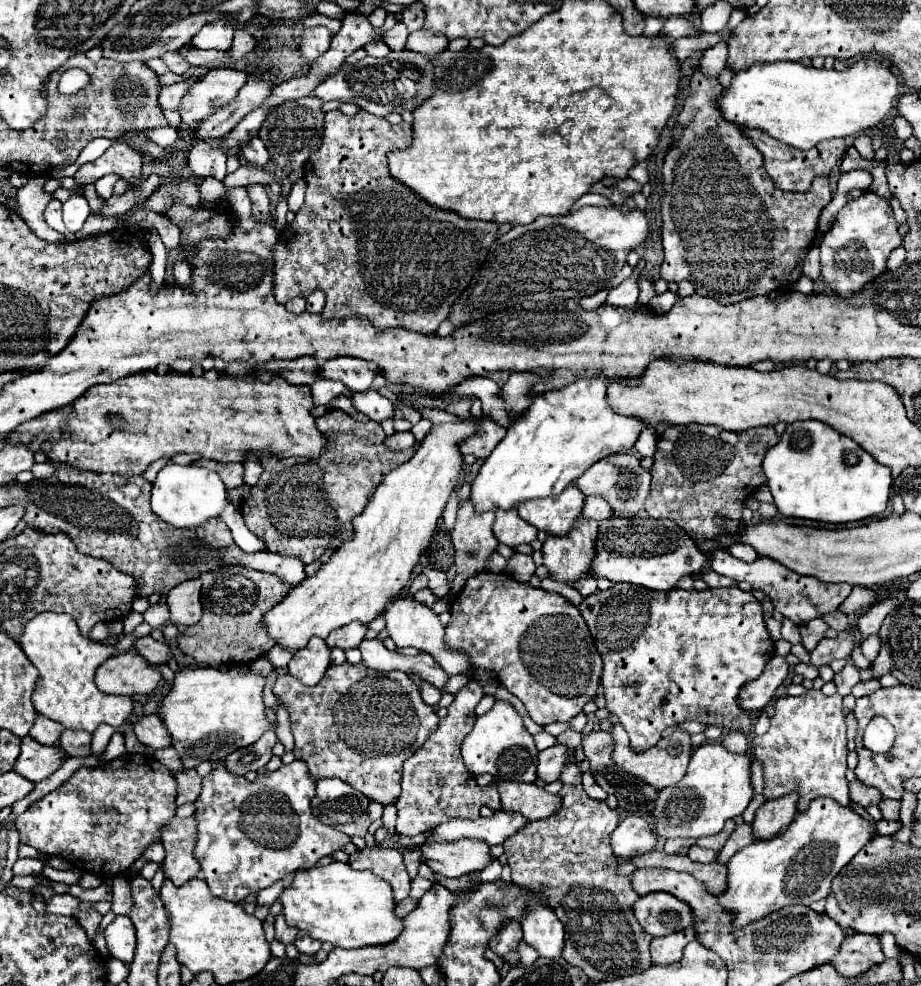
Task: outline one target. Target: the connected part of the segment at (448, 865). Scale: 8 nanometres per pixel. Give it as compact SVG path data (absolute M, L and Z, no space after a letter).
M456 840L454 844L422 844L420 860L430 866L434 874L458 878L468 872L486 868L490 860L490 846L480 840Z

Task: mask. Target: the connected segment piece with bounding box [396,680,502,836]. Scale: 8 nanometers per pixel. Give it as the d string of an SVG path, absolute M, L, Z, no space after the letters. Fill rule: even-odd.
M470 680L462 690L458 690L454 702L448 706L448 716L440 720L438 730L432 732L430 738L424 742L424 746L404 762L402 796L396 802L398 834L416 836L420 832L434 828L434 824L442 824L442 820L450 820L450 818L476 820L480 816L482 806L502 810L494 782L480 788L476 784L476 778L470 776L470 772L466 770L460 756L462 740L474 726L474 720L476 720L474 708L482 696L484 696L482 686L476 680Z

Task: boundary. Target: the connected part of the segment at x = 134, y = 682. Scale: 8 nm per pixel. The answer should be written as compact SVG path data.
M136 650L112 656L96 670L96 686L104 694L152 694L160 680L162 674Z

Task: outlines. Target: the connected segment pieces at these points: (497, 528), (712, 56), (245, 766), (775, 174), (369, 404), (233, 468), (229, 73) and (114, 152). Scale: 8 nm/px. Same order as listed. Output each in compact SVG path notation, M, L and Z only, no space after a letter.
M512 508L512 512L496 512L496 522L494 522L494 536L498 538L498 542L514 548L518 544L530 544L536 538L538 530L534 526L530 526L528 522L524 522L516 508Z
M726 42L716 44L714 48L704 52L704 56L700 60L702 62L700 64L702 72L706 76L718 76L724 70L724 66L726 66L726 58L728 58L728 44Z
M266 732L256 744L232 752L224 760L226 770L236 774L236 776L244 776L250 770L264 768L270 762L270 758L272 758L272 746L276 744L276 740L278 738L276 738L274 732Z
M744 130L744 134L762 152L764 166L766 166L770 178L774 180L776 188L788 190L788 192L806 192L816 176L828 176L830 170L834 166L838 166L838 160L842 160L844 150L846 150L846 142L844 140L822 140L822 144L818 144L818 148L810 148L810 150L802 152L798 148L790 148L788 144L782 144L778 140L772 140L762 130Z
M376 390L356 392L350 400L354 402L354 406L356 406L362 414L366 414L366 416L368 416L370 420L374 420L374 422L382 422L382 420L394 416L394 404L392 404L388 398L380 396Z
M198 460L196 464L198 466L206 466L206 468L218 472L220 478L222 478L222 482L224 482L224 486L228 490L238 488L238 486L244 484L244 466L238 464L238 462L236 464L234 462L226 464L226 462L216 462L216 460Z
M210 70L204 78L194 82L190 92L186 92L182 98L182 104L178 106L182 122L190 126L198 120L204 120L216 108L232 102L242 84L246 84L246 74L240 70Z
M114 142L98 160L82 166L76 174L74 180L80 186L94 184L106 174L118 174L122 180L132 180L132 178L142 178L142 156L132 150L126 142Z

